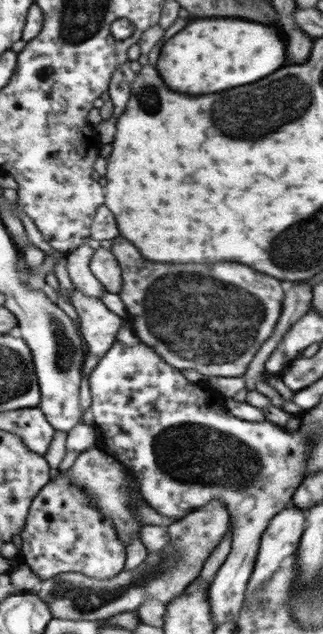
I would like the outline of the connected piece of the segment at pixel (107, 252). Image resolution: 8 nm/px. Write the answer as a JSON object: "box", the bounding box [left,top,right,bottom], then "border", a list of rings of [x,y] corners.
{"box":[90,248,122,293],"border":[[[98,248],[90,260],[90,271],[110,293],[119,293],[122,289],[122,272],[111,249]]]}

